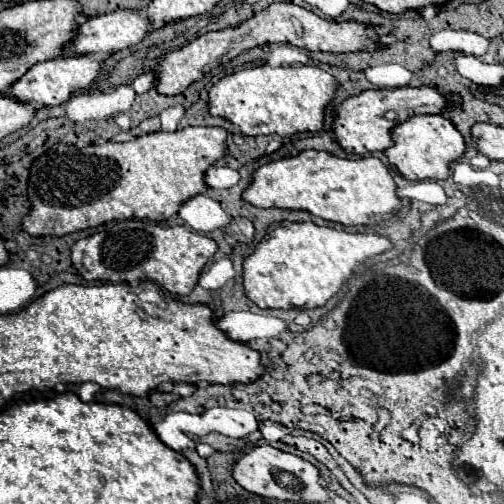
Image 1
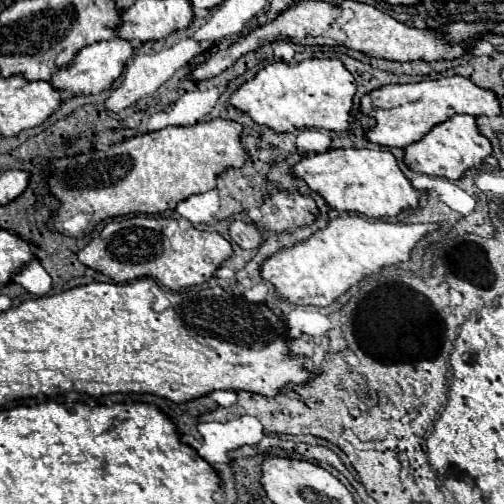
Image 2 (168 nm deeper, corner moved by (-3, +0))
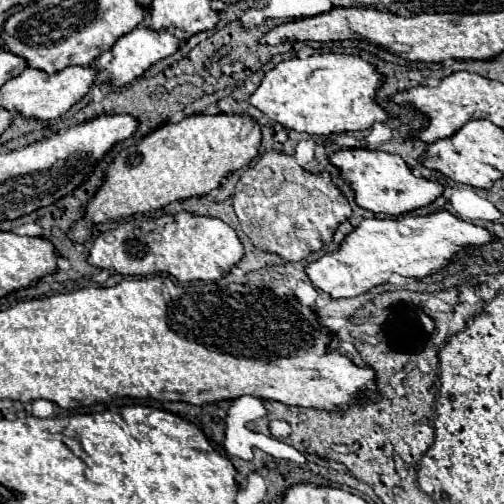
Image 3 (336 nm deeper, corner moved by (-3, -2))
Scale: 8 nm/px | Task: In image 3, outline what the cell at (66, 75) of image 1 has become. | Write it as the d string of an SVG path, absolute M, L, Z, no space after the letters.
M136 26L130 34L124 34L122 38L118 38L118 42L104 52L98 60L96 60L96 68L100 72L108 72L110 74L110 82L114 86L124 86L128 82L132 82L134 78L142 76L152 64L172 56L176 50L180 50L180 46L186 44L186 36L178 38L166 30L150 30L146 26Z

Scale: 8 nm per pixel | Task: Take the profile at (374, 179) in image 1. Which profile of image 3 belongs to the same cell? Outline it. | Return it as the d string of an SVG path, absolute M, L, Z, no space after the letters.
M346 148L346 150L334 152L330 156L330 162L342 170L344 180L356 192L358 206L372 210L376 214L400 216L400 214L418 210L422 206L428 206L444 192L444 186L440 182L414 176L408 164L398 154L388 154L380 150L364 150L364 148Z

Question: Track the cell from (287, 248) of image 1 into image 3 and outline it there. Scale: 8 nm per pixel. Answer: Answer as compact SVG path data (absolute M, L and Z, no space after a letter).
M448 210L428 216L400 216L400 218L368 218L350 232L338 250L322 256L306 266L312 284L332 298L350 298L384 284L392 274L426 278L450 264L462 248L480 248L496 240L486 228L460 220Z

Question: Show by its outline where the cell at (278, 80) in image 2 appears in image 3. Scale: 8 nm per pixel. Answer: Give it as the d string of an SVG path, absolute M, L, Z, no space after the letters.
M318 54L310 58L290 58L266 72L250 104L266 112L284 128L328 136L368 130L376 122L386 122L390 114L376 102L376 92L384 76L358 54Z

